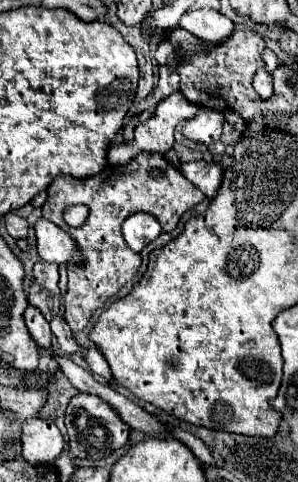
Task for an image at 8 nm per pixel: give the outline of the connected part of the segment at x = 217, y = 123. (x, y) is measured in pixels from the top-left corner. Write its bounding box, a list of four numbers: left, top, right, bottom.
[183,107,225,145]

